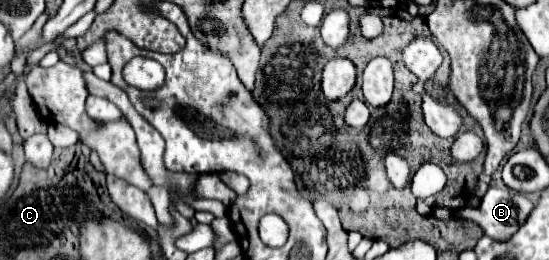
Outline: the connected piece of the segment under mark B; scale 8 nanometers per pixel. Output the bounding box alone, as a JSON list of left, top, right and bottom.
[462,188,532,242]

